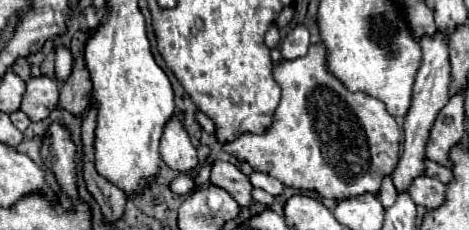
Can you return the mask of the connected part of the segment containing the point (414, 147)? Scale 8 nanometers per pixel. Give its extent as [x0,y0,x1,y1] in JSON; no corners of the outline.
[393,30,451,192]

